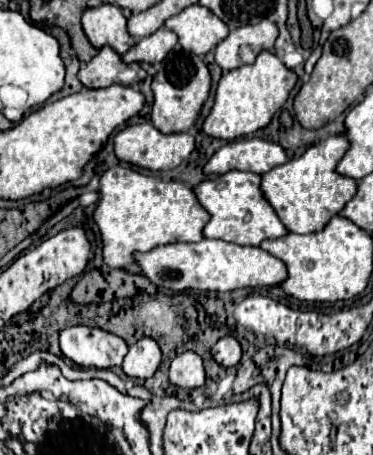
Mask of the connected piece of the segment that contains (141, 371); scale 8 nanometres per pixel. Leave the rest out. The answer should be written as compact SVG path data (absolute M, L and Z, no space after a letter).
M141 338L137 344L133 344L123 360L121 370L135 380L147 380L151 378L161 362L161 350L159 344L153 338Z

